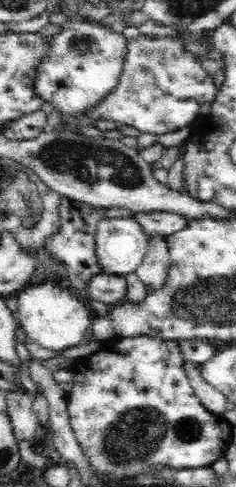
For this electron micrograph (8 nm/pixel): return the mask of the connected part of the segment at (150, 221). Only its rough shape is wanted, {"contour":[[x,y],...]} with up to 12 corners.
{"contour":[[173,211],[135,213],[150,238],[182,231],[190,219]]}

